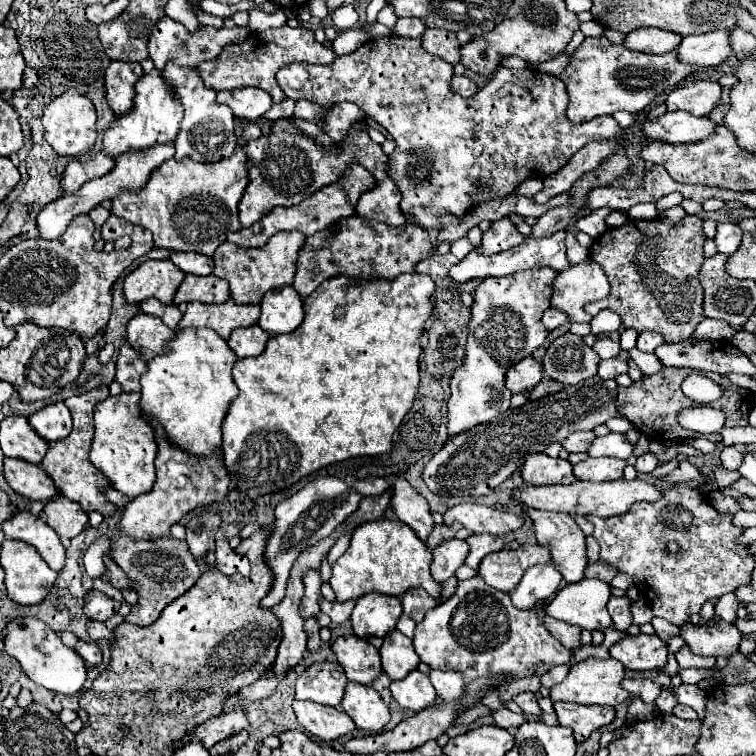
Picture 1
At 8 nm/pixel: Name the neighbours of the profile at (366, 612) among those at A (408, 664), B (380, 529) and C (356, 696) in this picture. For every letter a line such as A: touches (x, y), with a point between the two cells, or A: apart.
A: touches (389, 632)
B: touches (378, 592)
C: apart

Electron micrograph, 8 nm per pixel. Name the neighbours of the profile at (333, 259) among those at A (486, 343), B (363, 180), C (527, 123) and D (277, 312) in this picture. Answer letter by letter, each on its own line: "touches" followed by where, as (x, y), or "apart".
A: apart
B: touches (331, 224)
C: touches (418, 224)
D: touches (296, 291)

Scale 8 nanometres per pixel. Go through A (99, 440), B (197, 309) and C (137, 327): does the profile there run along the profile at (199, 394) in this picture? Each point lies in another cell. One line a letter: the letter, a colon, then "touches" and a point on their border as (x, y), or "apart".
A: touches (139, 409)
B: touches (205, 327)
C: touches (156, 355)

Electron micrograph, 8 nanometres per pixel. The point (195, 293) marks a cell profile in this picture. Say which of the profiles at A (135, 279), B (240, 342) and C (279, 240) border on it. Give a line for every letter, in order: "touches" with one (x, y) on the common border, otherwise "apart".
A: touches (177, 288)
B: apart
C: touches (224, 280)

